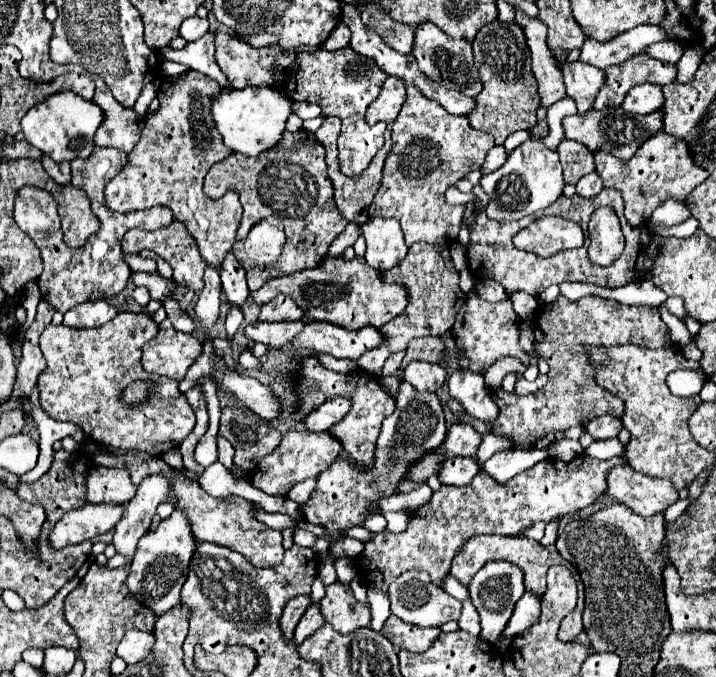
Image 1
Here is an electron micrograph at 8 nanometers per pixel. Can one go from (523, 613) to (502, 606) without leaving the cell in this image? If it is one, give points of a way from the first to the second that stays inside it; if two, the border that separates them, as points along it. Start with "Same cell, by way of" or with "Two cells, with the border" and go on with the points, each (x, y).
Two cells, with the border (494, 643), (506, 629), (515, 605), (525, 594), (525, 591)

